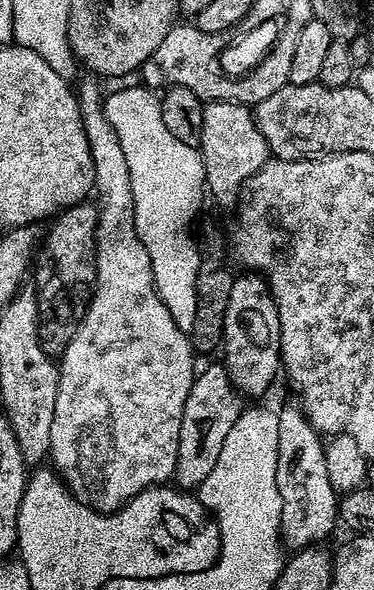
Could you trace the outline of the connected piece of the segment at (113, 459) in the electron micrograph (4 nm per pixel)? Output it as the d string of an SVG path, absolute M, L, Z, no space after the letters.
M83 83L77 87L79 112L83 118L85 137L89 141L89 149L95 166L95 185L93 188L93 202L97 209L97 229L95 230L95 282L91 293L91 301L86 304L83 317L75 329L74 335L66 340L67 348L63 351L63 360L58 360L59 384L57 387L57 399L53 405L53 423L49 433L51 450L49 463L56 475L85 505L89 505L94 511L115 511L122 507L127 500L141 493L146 487L163 485L174 476L177 465L177 437L181 433L181 413L185 409L185 397L189 397L189 389L193 385L197 374L195 367L196 352L189 338L188 332L181 330L177 321L169 313L169 309L161 301L161 297L155 288L153 281L153 269L149 261L149 253L145 253L145 245L137 237L135 228L135 214L133 213L133 185L129 181L129 161L125 161L125 152L121 149L121 143L117 141L115 130L105 117L103 112L104 96L99 95L99 87L95 83Z

